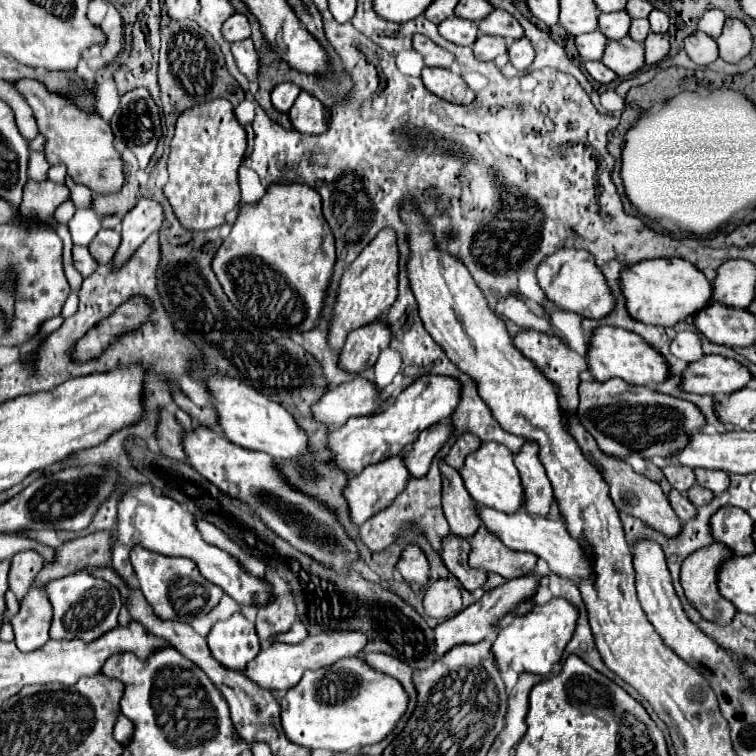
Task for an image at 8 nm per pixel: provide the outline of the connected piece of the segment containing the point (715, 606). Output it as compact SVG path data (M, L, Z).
M713 544L711 548L701 548L701 550L695 550L695 552L691 552L685 560L683 560L683 564L681 564L681 586L683 586L683 590L685 590L685 596L687 596L687 600L697 608L697 612L699 614L703 614L705 616L705 620L709 620L709 622L715 622L715 624L719 624L719 626L723 626L723 624L731 624L731 620L733 620L733 616L735 616L735 606L729 602L729 600L725 600L725 598L721 598L721 594L719 594L719 590L717 590L717 566L725 560L729 556L729 552L727 552L727 548L723 546L723 544Z

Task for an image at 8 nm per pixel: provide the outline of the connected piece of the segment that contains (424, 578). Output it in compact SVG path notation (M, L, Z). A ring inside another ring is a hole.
M417 546L405 548L401 560L397 562L397 570L403 576L403 582L411 588L425 586L429 582L429 562Z

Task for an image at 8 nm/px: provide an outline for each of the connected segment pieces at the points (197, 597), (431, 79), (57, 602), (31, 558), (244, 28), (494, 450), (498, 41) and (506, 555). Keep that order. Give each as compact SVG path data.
M133 546L129 558L131 558L133 570L139 580L139 590L143 592L145 600L151 604L153 612L161 620L189 622L189 618L205 616L219 604L219 600L223 596L223 590L215 588L215 584L207 582L199 574L197 564L189 558L163 556L163 554L149 552L141 546Z
M423 68L421 80L429 92L447 102L471 104L475 100L475 92L463 82L463 78L447 68Z
M79 572L79 574L49 582L45 586L45 592L47 592L49 604L53 608L49 636L55 640L79 638L83 642L91 642L117 626L117 614L123 606L121 594L113 584L109 584L101 578L95 578L87 572Z
M23 550L17 552L11 558L11 572L9 572L9 584L11 590L15 592L15 596L21 600L25 596L25 592L31 588L33 578L37 576L37 572L43 568L45 560L43 556L39 556L39 552L35 550Z
M233 14L225 24L223 24L223 38L233 44L239 40L245 40L251 36L251 28L247 22L247 16L243 14Z
M483 442L479 450L467 456L463 468L459 470L467 492L479 506L489 506L499 512L517 512L523 508L523 488L519 480L519 472L513 464L513 454L509 448L497 442Z
M479 34L473 44L473 54L477 60L495 60L497 56L507 52L507 40L499 36L487 36Z
M479 526L479 530L471 538L471 552L469 552L469 564L471 568L483 570L483 572L495 572L503 576L505 580L527 576L531 568L535 566L537 556L527 552L513 552L499 544L497 536L487 532L487 528Z

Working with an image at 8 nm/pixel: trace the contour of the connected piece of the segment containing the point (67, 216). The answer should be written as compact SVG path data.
M67 200L67 202L63 202L63 204L55 210L53 220L55 220L57 224L67 224L67 222L73 218L73 214L75 214L75 206L73 206L71 200Z

